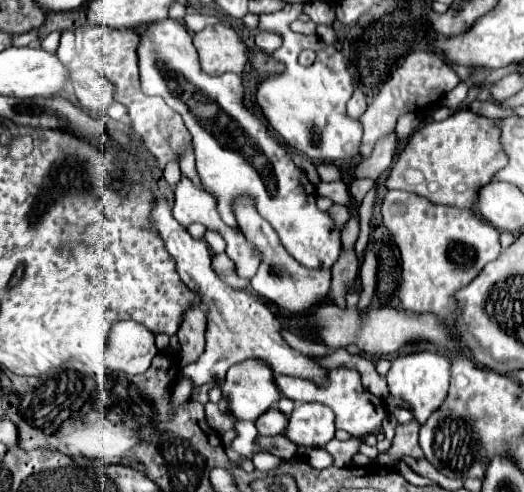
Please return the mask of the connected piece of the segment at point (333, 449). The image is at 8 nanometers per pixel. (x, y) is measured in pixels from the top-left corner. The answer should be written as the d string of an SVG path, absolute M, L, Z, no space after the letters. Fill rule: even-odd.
M333 439L323 449L333 457L335 467L345 467L345 465L351 463L351 457L359 451L359 445L361 445L361 439L349 439L349 441Z

